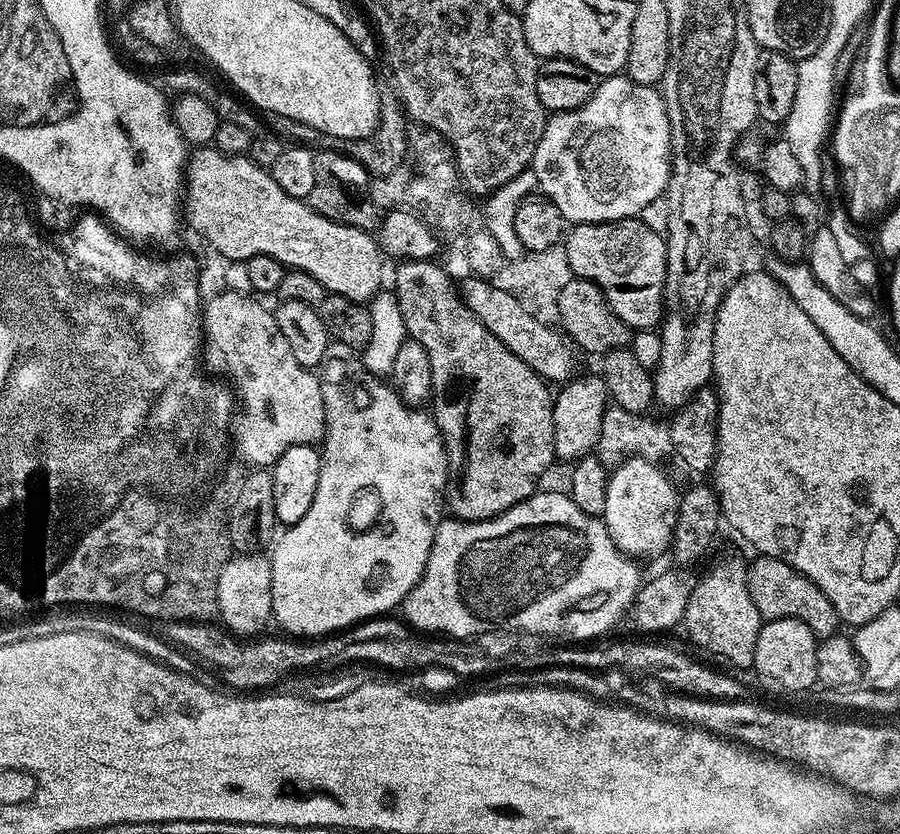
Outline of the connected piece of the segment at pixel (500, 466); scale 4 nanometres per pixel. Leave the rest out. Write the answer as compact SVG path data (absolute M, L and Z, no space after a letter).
M435 259L402 260L395 267L396 285L394 285L394 291L396 293L396 301L398 302L398 310L402 310L402 322L404 323L405 333L414 342L419 342L430 358L433 397L439 398L441 396L442 399L448 400L452 396L452 404L456 407L438 416L439 423L442 425L442 431L449 441L464 440L464 445L460 448L461 454L464 455L464 476L458 477L457 480L455 477L454 483L447 489L447 507L450 509L450 512L452 508L451 515L458 520L489 520L495 516L501 516L503 512L510 510L515 504L520 504L523 500L528 500L531 496L536 495L543 472L551 469L556 460L556 451L554 450L554 418L552 417L553 393L551 391L548 393L549 385L544 377L536 373L526 362L522 362L522 358L515 356L501 340L494 338L494 334L490 334L490 330L486 330L486 326L482 326L482 322L474 314L474 310L470 310L470 306L466 306L463 296L460 295L457 281Z

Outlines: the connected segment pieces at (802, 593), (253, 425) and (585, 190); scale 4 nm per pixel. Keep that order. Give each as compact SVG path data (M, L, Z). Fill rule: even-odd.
M760 556L748 564L748 589L754 598L754 606L758 606L761 617L765 621L778 618L798 618L810 626L810 630L818 638L837 635L842 621L834 610L834 602L822 594L822 590L810 579L794 570L786 562L775 560L769 556Z
M225 291L213 299L220 316L216 340L221 375L232 379L236 387L238 411L233 427L239 441L236 453L252 470L268 470L295 444L319 445L326 435L324 389L313 369L303 368L290 350L271 311L259 304L255 295Z
M617 74L601 79L596 85L594 94L581 108L575 108L569 112L557 112L547 117L544 125L544 133L532 155L531 167L537 174L539 191L558 206L558 210L564 215L565 221L573 225L578 224L605 224L607 220L626 220L641 215L643 208L648 208L656 199L665 195L668 186L668 175L672 173L672 147L670 146L670 118L666 114L664 97L655 87L647 84L635 84L627 75Z

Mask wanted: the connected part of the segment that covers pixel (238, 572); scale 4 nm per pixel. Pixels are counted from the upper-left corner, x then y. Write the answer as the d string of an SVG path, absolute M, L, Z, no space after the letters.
M233 554L221 566L217 582L219 619L223 627L237 638L256 638L273 619L272 561L264 554Z

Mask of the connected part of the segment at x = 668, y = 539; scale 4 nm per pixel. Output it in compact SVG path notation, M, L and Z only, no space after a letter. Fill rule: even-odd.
M632 454L608 477L604 525L618 550L626 556L656 556L669 551L674 534L676 515L679 512L681 493L663 472L661 465L643 454Z

